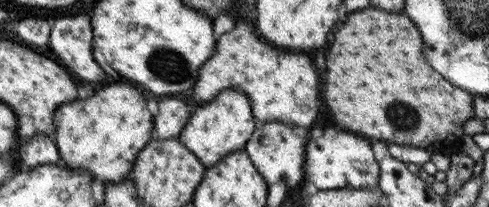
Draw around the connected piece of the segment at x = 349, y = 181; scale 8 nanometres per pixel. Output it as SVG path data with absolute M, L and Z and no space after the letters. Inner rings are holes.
M326 128L320 138L307 138L303 160L304 180L310 189L327 191L348 187L356 189L366 187L373 189L378 182L378 163L373 157L371 141L365 137L358 138L354 134L346 134L334 128Z

